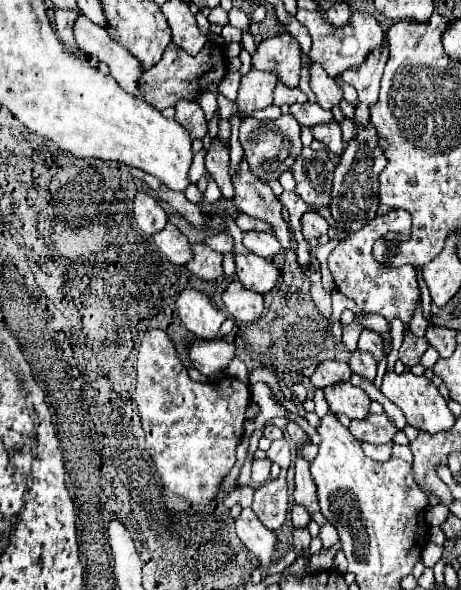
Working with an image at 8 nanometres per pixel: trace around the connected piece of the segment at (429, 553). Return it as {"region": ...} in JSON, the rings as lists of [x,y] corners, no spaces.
{"region":[[[428,544],[428,546],[424,548],[422,558],[424,558],[424,566],[426,566],[426,568],[434,568],[434,564],[440,560],[440,546]]]}

